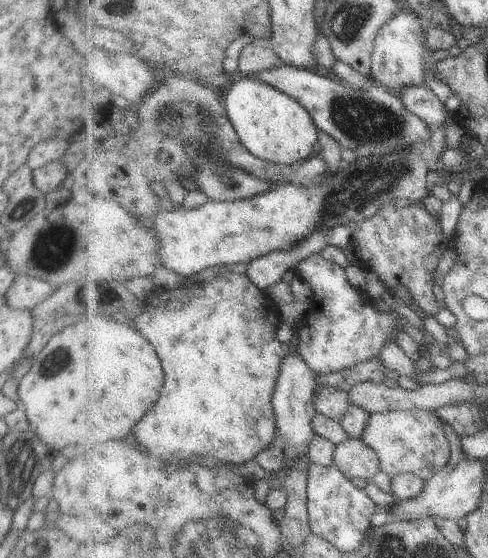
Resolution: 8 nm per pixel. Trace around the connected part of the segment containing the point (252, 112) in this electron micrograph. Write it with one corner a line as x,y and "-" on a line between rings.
238,75
226,104
242,142
256,156
282,165
295,165
316,155
314,148
321,139
321,130
307,106
287,92
256,76

